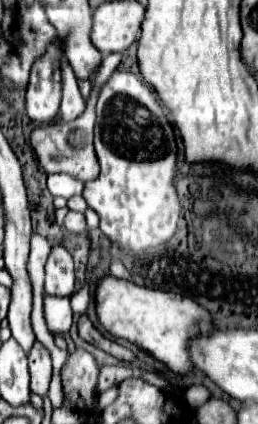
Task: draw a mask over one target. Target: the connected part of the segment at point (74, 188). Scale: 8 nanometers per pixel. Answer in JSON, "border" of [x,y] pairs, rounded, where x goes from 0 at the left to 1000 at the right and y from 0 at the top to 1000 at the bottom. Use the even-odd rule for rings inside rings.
{"border":[[[194,410],[182,415],[182,441],[202,453],[202,462],[279,467],[295,458],[318,458],[326,434],[302,420],[279,420],[256,410]]]}

